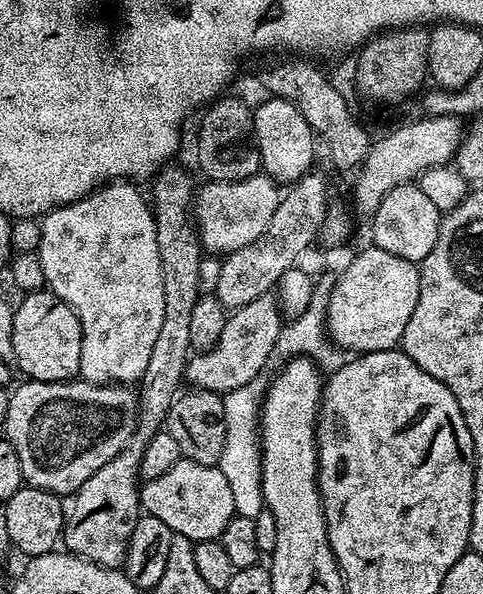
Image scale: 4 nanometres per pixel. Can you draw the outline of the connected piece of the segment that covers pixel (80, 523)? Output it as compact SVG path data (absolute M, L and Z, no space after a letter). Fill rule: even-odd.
M166 166L156 173L153 184L153 196L151 195L151 207L153 209L153 218L157 222L157 241L159 242L159 258L161 259L161 269L163 270L163 326L159 326L159 335L155 338L155 347L151 349L151 359L147 361L147 370L142 374L139 381L139 419L137 422L137 429L131 434L131 438L123 446L123 450L119 454L115 454L115 458L111 458L111 462L107 462L107 466L99 466L99 470L95 470L95 474L91 474L91 478L87 478L87 482L83 482L83 486L72 497L73 508L71 504L71 515L68 517L65 531L63 533L63 544L68 551L75 556L81 556L84 560L93 560L97 564L102 564L105 568L120 569L125 562L125 551L131 542L131 532L135 530L139 519L139 477L141 475L141 463L143 462L143 450L147 450L147 442L151 442L151 438L164 425L167 414L171 410L173 401L177 399L179 393L182 391L183 381L186 379L185 367L189 364L191 349L193 343L191 342L191 313L195 310L195 302L201 296L199 290L199 262L203 259L203 249L201 241L197 239L197 230L195 221L193 219L193 202L195 199L195 184L193 188L193 176L185 168L173 168L174 166Z

